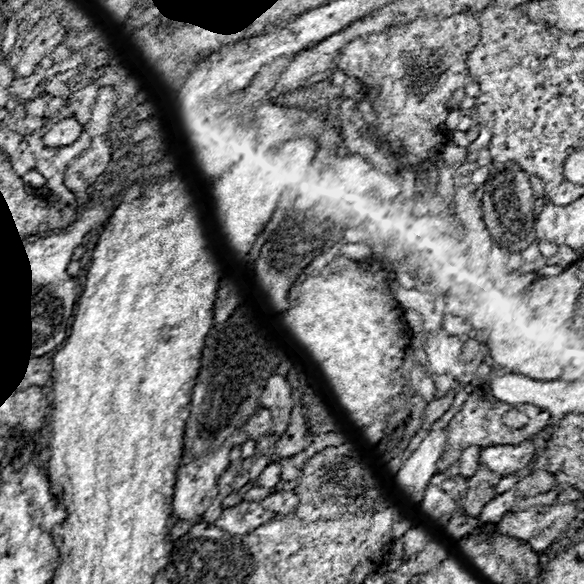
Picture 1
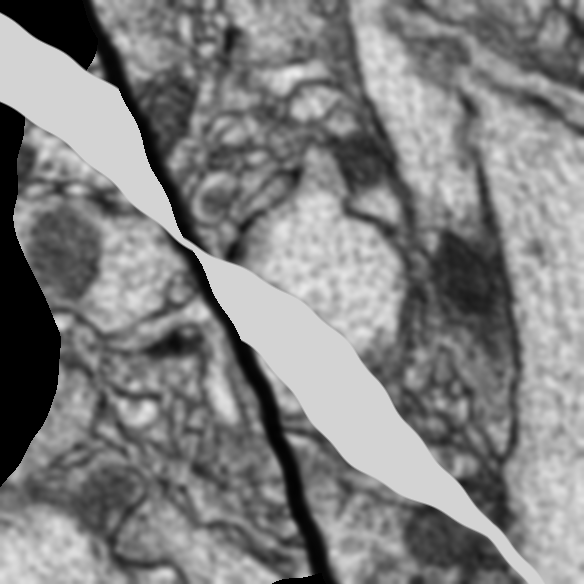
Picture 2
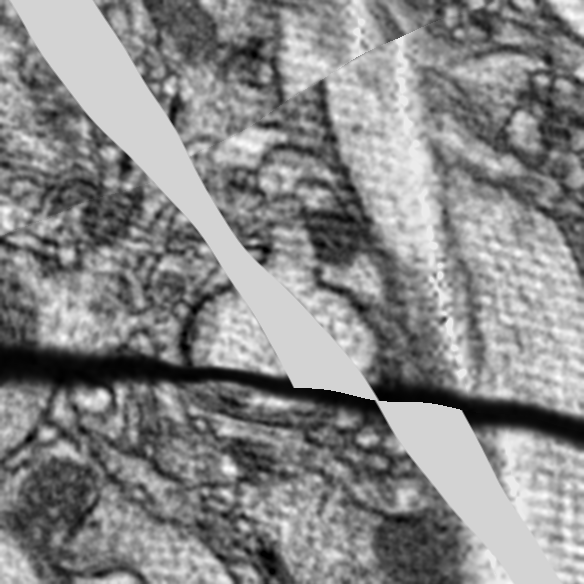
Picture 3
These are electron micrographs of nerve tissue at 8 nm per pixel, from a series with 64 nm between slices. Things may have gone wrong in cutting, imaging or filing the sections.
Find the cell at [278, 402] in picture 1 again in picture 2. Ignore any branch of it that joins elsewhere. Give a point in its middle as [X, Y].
[434, 315]

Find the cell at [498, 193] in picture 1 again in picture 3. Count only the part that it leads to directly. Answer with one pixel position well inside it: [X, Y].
[109, 205]

